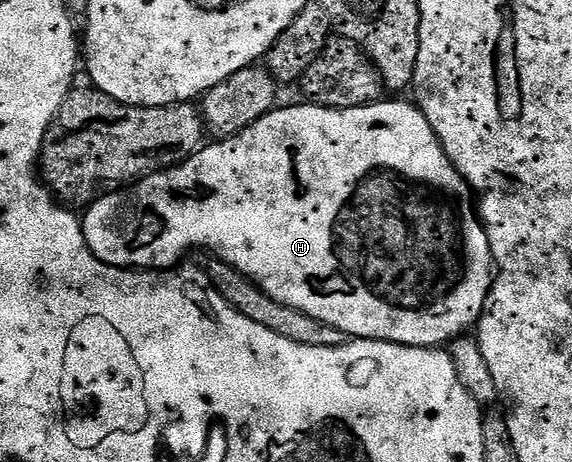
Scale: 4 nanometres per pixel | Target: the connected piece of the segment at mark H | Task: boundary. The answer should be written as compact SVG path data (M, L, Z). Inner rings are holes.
M383 98L360 108L320 108L310 102L303 102L300 108L279 106L241 130L238 136L214 142L216 144L200 147L182 164L142 177L134 185L135 192L115 190L112 196L100 195L92 200L84 211L88 212L82 213L81 223L85 242L95 257L114 268L166 270L176 267L186 252L208 248L219 255L216 257L220 261L250 278L262 292L269 294L269 298L293 306L293 310L301 310L309 314L309 318L317 318L357 340L384 340L410 348L438 348L450 345L478 325L497 271L495 255L491 253L487 230L479 219L477 200L466 178L453 166L437 134L433 134L433 126L429 126L425 114L414 103L406 104L403 98Z

